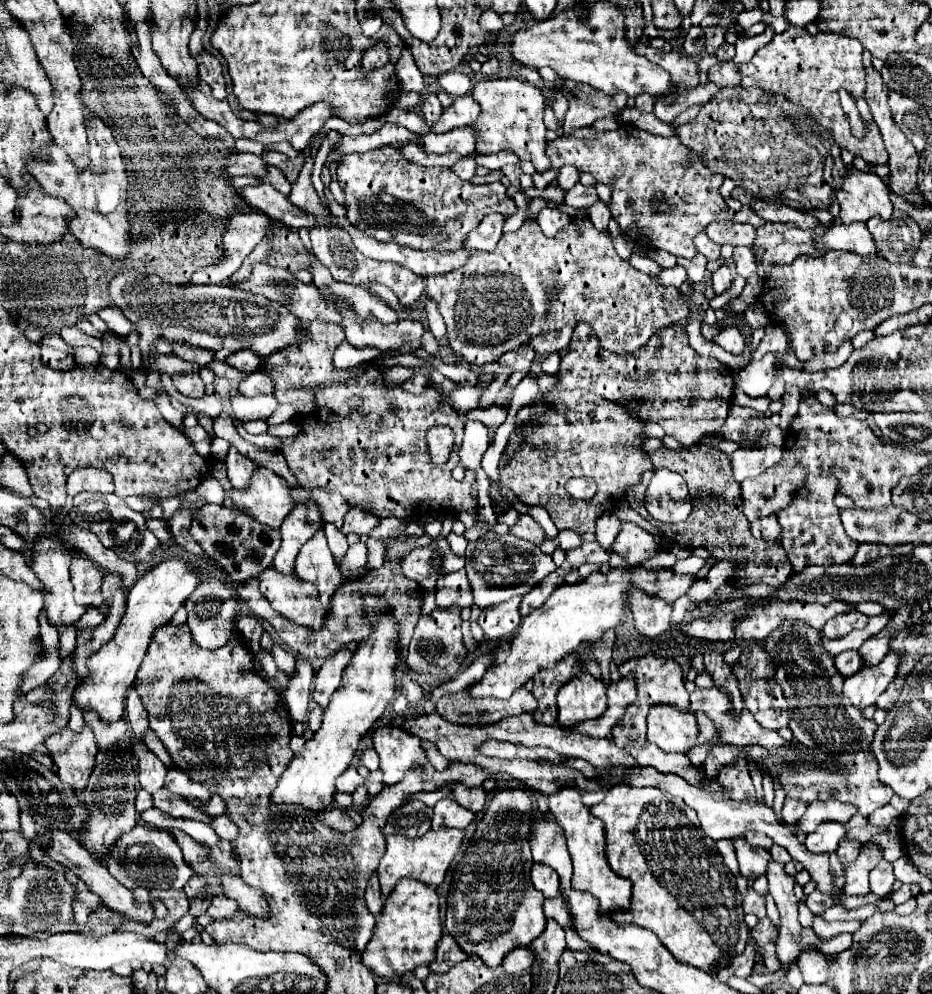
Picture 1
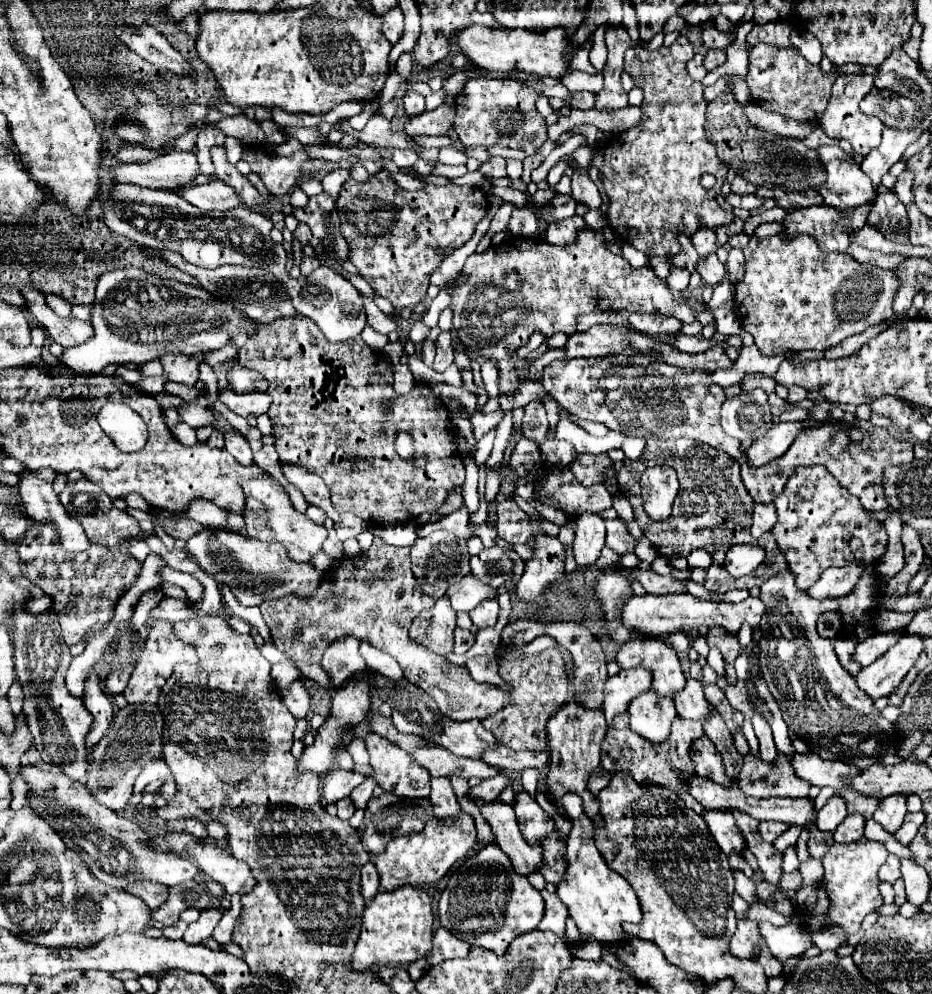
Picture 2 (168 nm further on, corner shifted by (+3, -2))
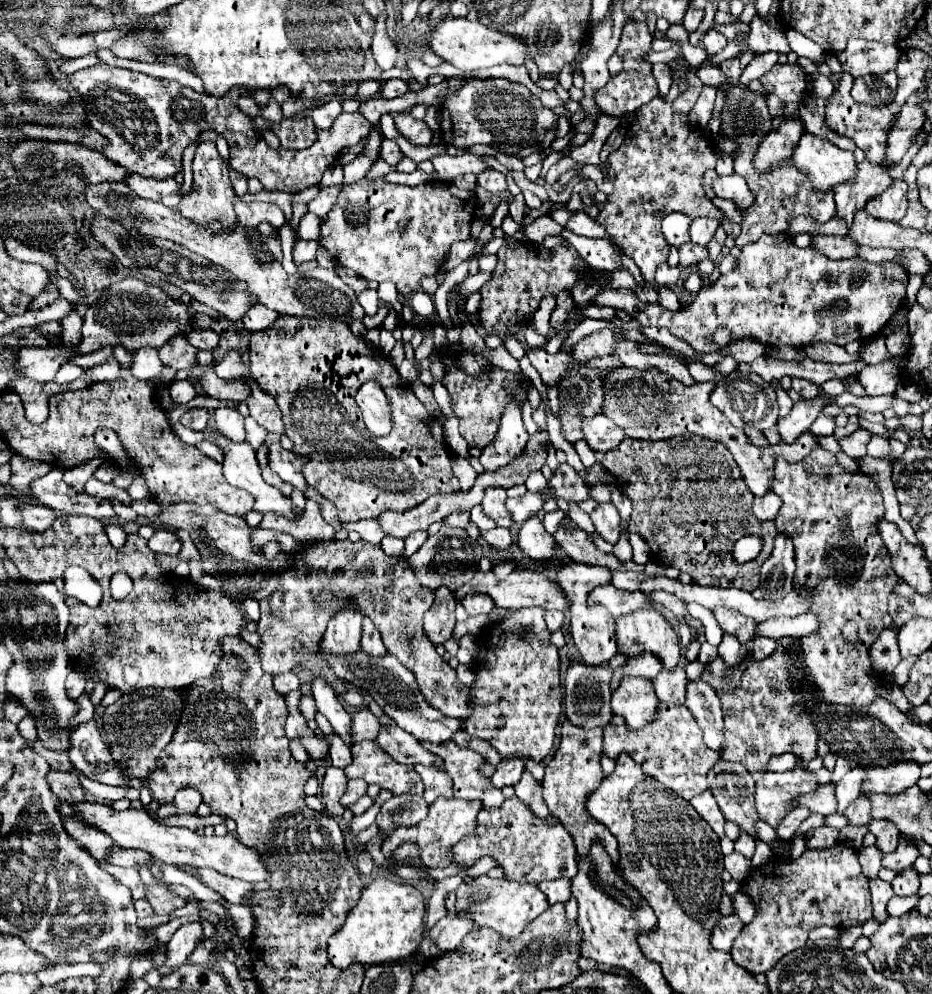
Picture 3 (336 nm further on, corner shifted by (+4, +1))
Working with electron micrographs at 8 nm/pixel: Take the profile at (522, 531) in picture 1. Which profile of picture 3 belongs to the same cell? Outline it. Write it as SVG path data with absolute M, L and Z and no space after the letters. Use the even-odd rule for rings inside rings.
M488 488L484 494L484 500L482 500L482 508L498 526L512 528L514 520L512 520L504 502L506 502L506 490L504 488Z

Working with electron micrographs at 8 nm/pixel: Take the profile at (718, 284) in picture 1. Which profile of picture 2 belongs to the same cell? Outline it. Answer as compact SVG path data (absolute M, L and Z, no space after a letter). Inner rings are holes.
M717 253L707 255L707 257L701 257L697 261L697 271L701 273L701 277L703 277L703 281L707 285L717 285L717 283L721 283L721 281L727 279L725 265L717 259Z

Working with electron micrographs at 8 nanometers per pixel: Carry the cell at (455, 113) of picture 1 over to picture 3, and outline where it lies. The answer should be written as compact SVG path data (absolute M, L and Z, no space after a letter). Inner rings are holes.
M400 112L394 116L394 122L396 122L398 132L406 140L410 140L412 144L416 144L416 146L428 146L430 144L432 130L426 126L424 120L416 120L408 112Z

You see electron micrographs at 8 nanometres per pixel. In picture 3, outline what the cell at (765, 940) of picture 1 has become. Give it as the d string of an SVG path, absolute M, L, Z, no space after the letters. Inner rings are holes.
M732 914L732 916L724 916L720 918L720 922L716 924L714 932L712 932L712 946L716 950L724 950L724 952L730 952L732 948L732 942L736 940L736 936L742 932L744 924L742 920Z

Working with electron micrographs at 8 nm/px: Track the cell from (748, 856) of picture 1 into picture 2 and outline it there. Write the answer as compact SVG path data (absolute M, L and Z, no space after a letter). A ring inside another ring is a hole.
M705 811L703 819L707 821L709 831L715 837L717 845L723 849L723 853L731 853L731 851L743 853L745 839L739 833L735 819L729 811Z

